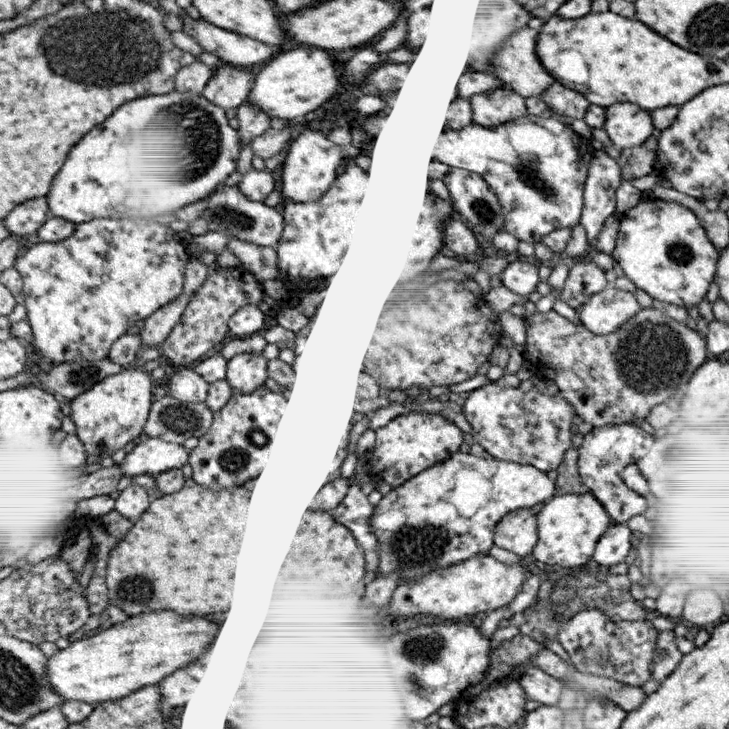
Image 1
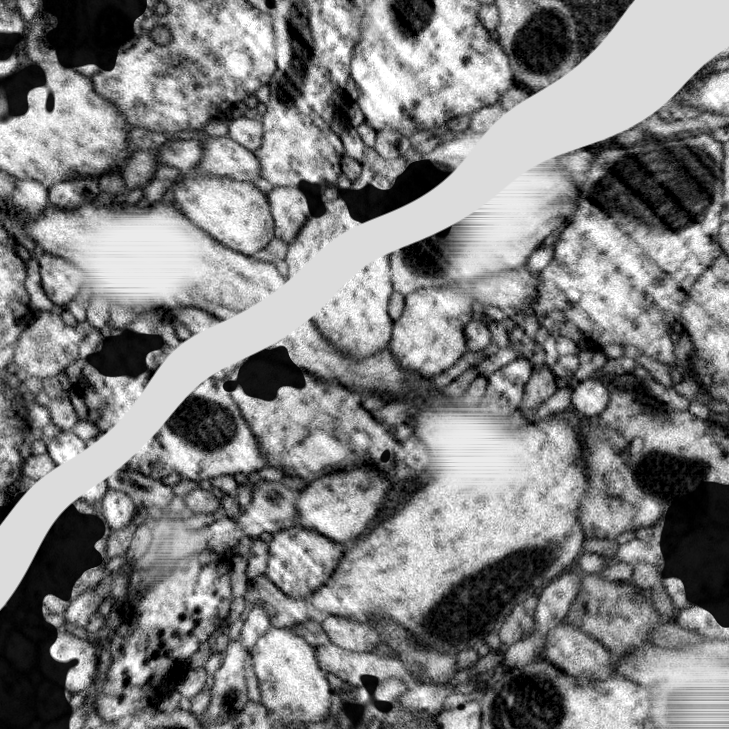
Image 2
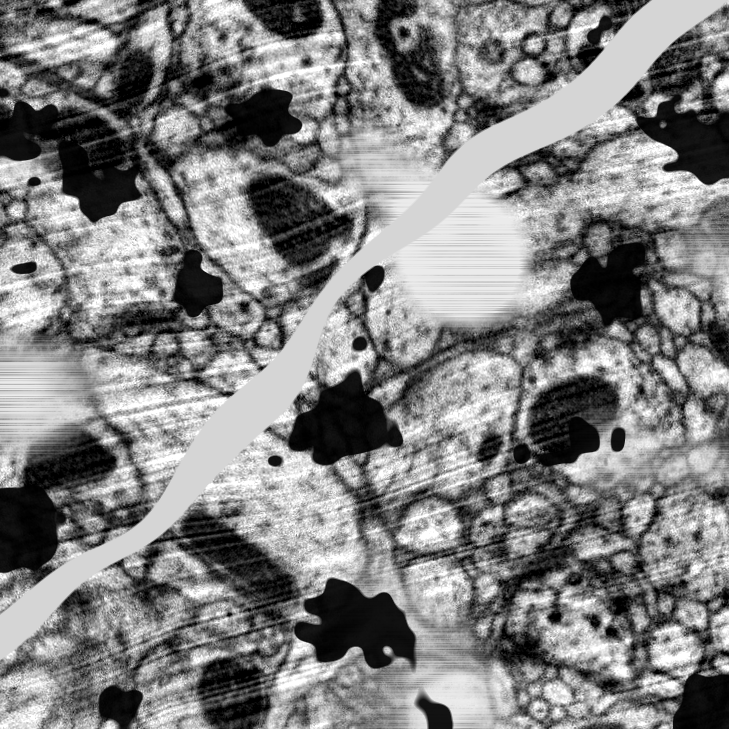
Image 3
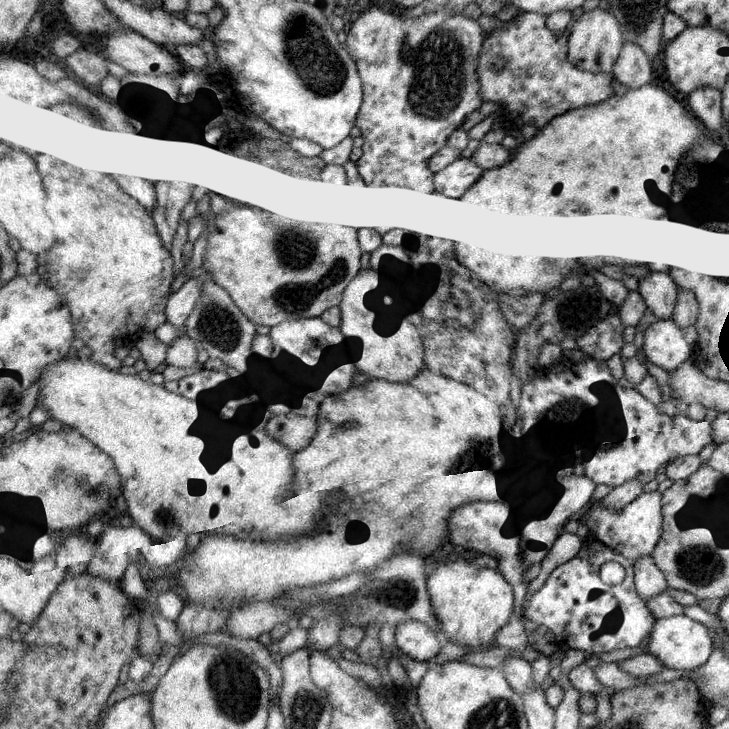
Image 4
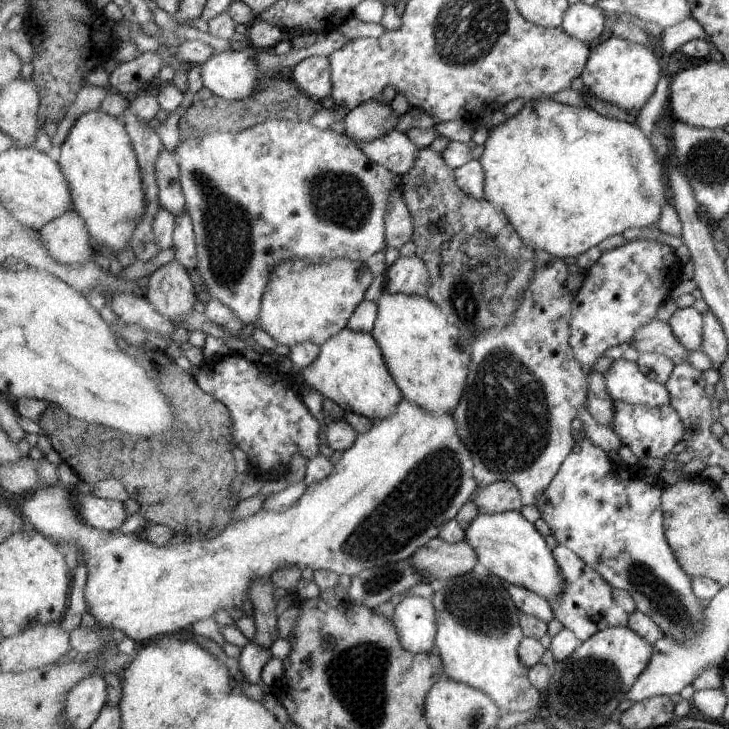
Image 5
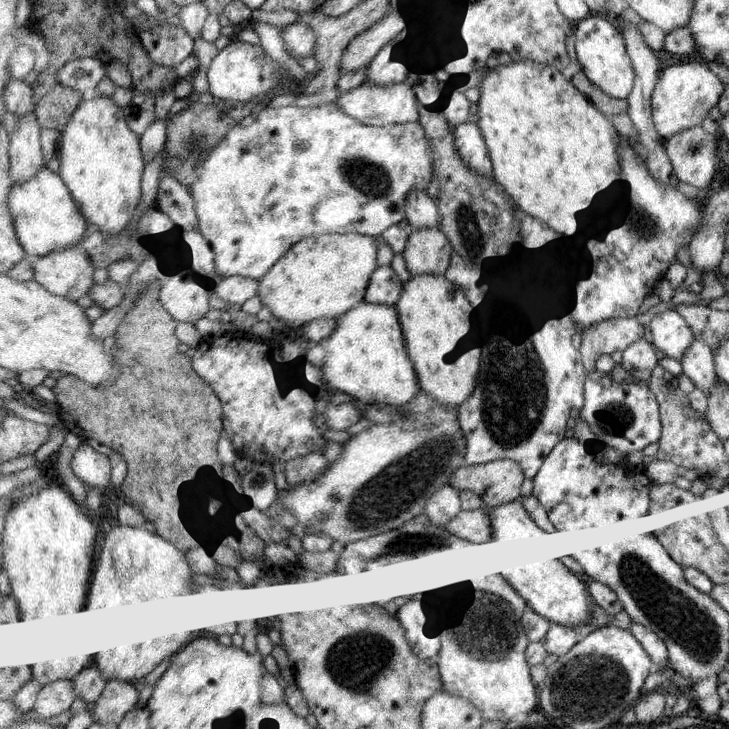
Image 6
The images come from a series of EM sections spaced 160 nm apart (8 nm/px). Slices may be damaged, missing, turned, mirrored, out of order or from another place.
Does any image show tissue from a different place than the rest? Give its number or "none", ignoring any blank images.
1

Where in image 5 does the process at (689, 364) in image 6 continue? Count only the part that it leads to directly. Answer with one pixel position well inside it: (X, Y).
(716, 344)

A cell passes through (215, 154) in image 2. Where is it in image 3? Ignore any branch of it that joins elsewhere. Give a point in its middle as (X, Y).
(505, 181)

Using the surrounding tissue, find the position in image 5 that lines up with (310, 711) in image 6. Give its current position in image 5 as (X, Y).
(297, 721)

